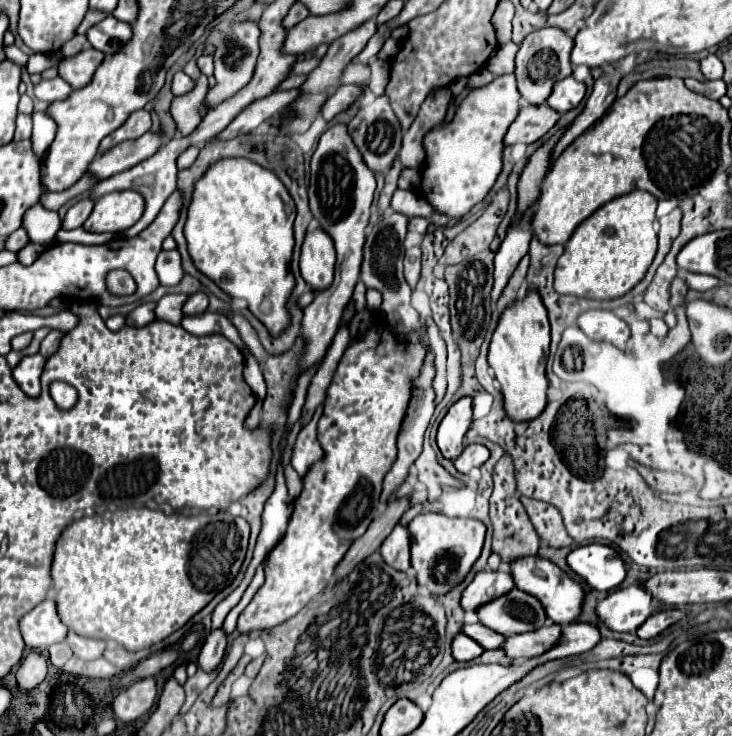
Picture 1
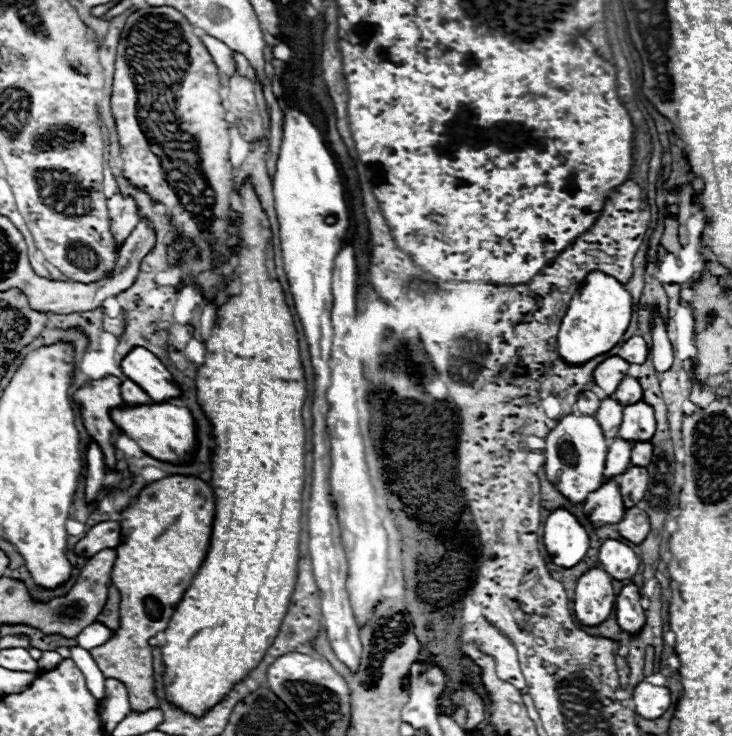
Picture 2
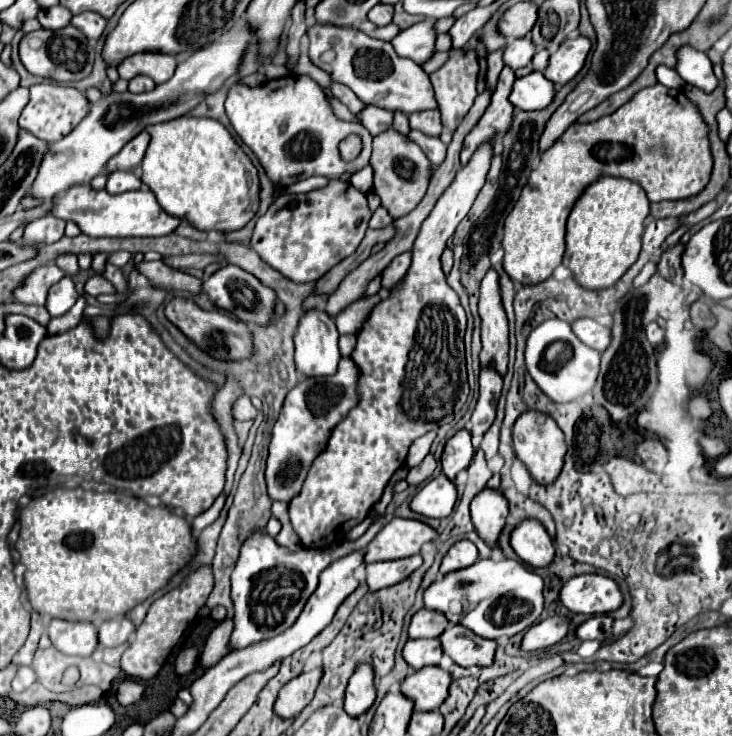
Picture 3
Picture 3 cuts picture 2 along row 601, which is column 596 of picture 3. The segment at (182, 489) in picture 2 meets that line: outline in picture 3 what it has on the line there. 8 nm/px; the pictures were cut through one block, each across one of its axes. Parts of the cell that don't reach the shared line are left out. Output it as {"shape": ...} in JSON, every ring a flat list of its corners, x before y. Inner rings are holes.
{"shape":[[656,84,656,86,650,86,650,88,644,88,640,90,628,104,624,104,622,108,618,108,614,114,608,114,596,122,588,122,588,124,580,124,580,122,574,122,544,154,542,154,542,160,538,164,538,168,530,174,528,178,528,184,522,188,522,196,518,198,516,206,512,208,512,212,508,214,506,222,504,222,504,238,502,238,502,246,504,246,504,270,510,274,510,278,514,282,520,282,520,284,538,284,542,282,544,278,550,278,554,268,562,262,562,254,564,254,564,236,566,236,566,220,570,216,570,210,572,206,576,204,576,200,582,196,582,192,592,184,596,182,600,176,620,176,620,178,626,178,626,180,632,180,636,184,640,184,648,198,650,200,680,200,680,198,688,198,688,196,694,196,698,194,710,180,710,174,712,174,712,150,710,150,710,126,704,122,698,106,694,102,688,100,688,96,682,92,682,90,672,90,672,88,666,88,662,84]]}

